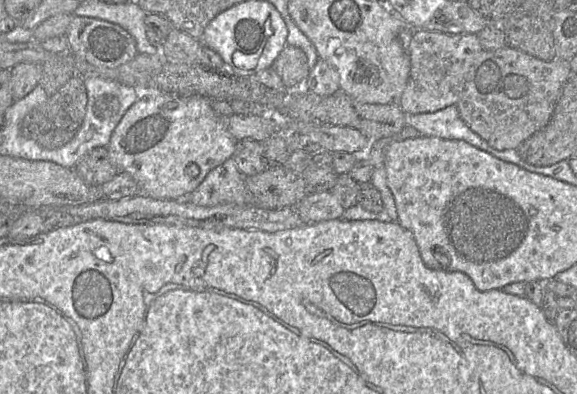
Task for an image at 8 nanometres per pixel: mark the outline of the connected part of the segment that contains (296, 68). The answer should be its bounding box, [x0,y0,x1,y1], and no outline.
[271,45,311,89]

